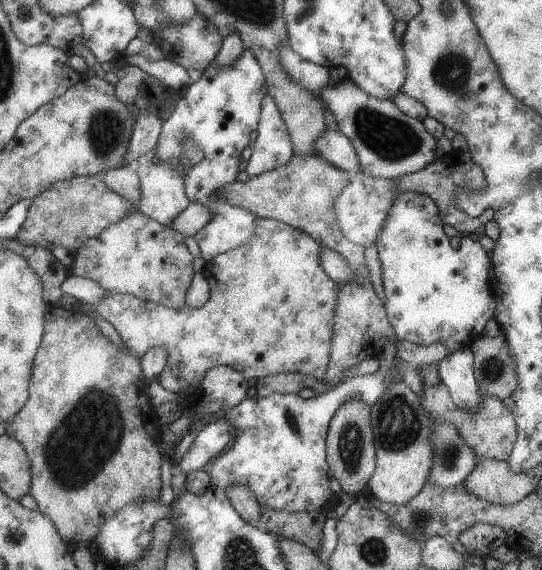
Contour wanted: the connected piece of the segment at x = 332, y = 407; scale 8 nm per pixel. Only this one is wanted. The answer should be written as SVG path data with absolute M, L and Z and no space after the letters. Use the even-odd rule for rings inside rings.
M374 371L371 374L343 379L323 395L314 395L308 399L302 399L293 393L269 394L258 399L255 396L245 397L239 404L224 412L225 418L233 425L236 434L225 452L219 454L207 470L209 486L223 490L236 485L244 487L255 495L261 509L309 512L323 511L324 506L335 506L338 502L331 502L331 500L337 498L342 488L340 481L329 472L330 468L324 451L329 421L338 407L349 399L363 401L370 407L379 396L384 394L386 386L383 374Z

